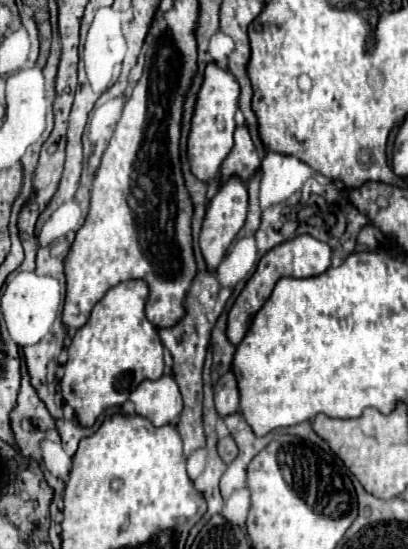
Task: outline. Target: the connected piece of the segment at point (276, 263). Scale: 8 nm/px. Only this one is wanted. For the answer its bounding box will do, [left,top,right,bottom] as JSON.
[226,234,332,346]

